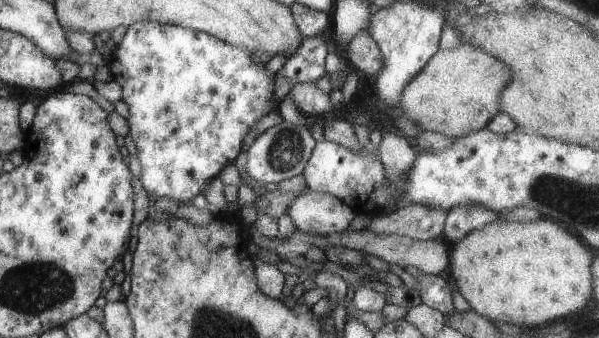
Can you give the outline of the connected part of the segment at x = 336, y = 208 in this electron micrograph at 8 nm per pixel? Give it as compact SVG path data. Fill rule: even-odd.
M305 189L293 199L286 215L292 218L297 229L305 233L335 236L348 231L358 211L333 194Z

